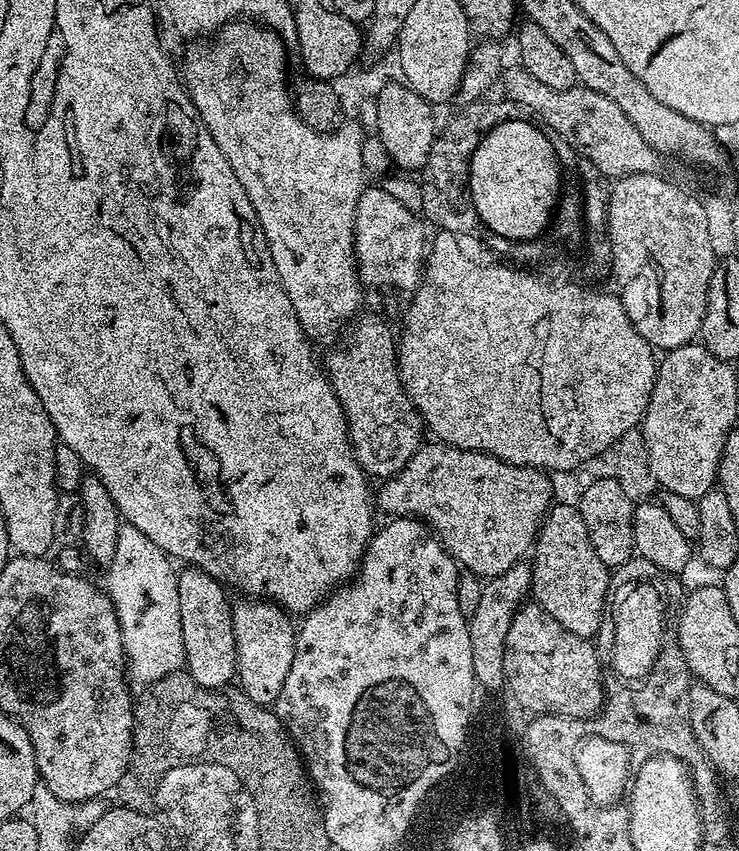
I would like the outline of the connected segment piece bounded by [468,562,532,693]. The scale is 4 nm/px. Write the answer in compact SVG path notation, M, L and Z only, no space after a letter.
M527 563L515 564L506 574L485 579L482 598L474 614L468 617L470 630L470 654L474 654L474 674L481 689L499 693L505 687L504 655L506 654L506 634L510 634L510 622L514 622L516 612L529 599L532 591L532 569Z

